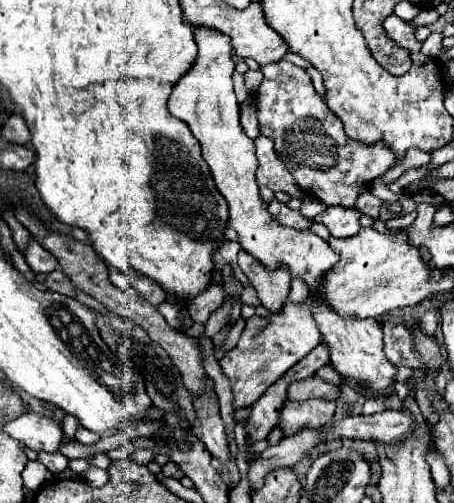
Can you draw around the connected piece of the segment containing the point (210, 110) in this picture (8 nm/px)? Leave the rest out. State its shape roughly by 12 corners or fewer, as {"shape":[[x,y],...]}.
{"shape":[[195,29],[197,59],[169,111],[201,143],[229,227],[309,289],[339,257],[271,221],[239,123],[231,39]]}

